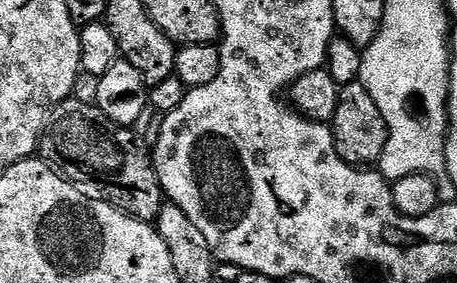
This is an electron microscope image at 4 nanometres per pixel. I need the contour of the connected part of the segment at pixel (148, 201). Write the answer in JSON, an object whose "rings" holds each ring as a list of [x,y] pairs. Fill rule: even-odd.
{"rings":[[[68,100],[55,107],[39,135],[38,157],[58,170],[67,181],[94,192],[123,214],[154,223],[160,206],[164,205],[165,195],[152,155],[139,147],[134,129],[111,122],[90,101],[75,101]]]}

